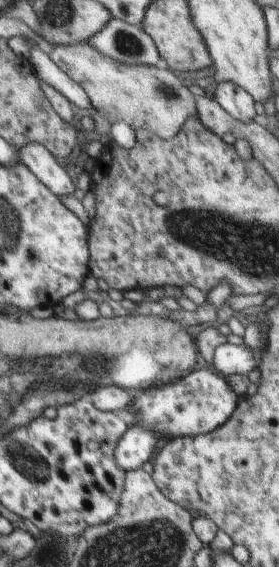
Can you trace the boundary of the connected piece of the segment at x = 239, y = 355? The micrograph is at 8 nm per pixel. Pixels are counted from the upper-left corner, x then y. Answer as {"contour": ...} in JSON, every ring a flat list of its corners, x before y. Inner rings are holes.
{"contour":[[229,341,221,344,214,351,214,360,212,364,219,373,226,376,238,373,239,375,248,374,249,371,257,366,257,361,251,359,251,351,237,347,237,344,231,344]]}

